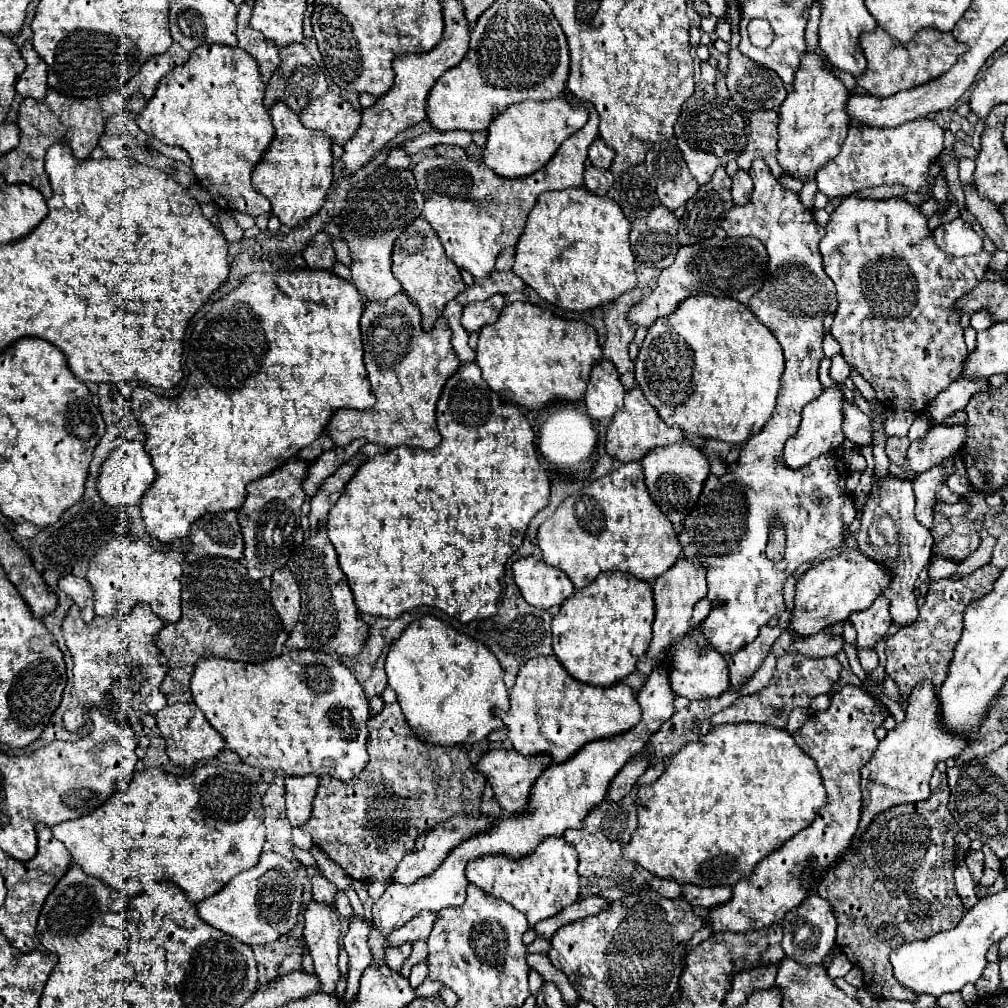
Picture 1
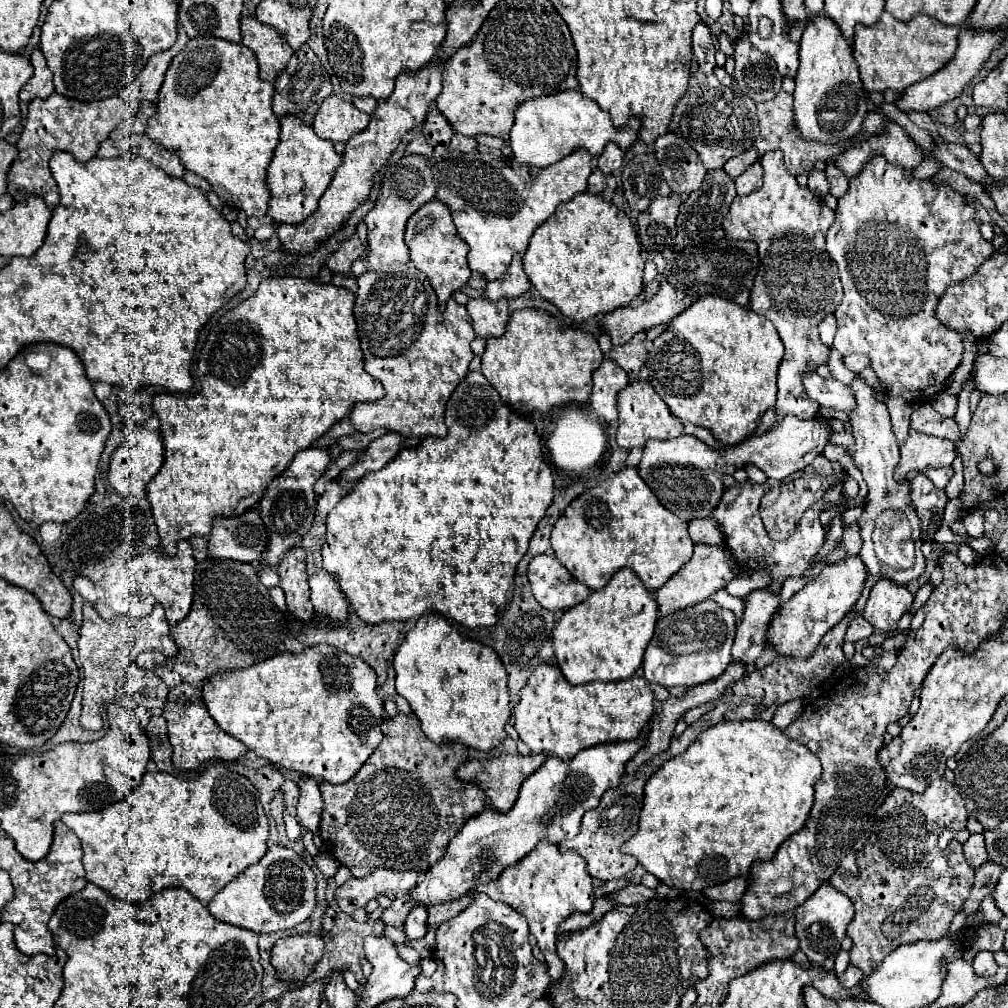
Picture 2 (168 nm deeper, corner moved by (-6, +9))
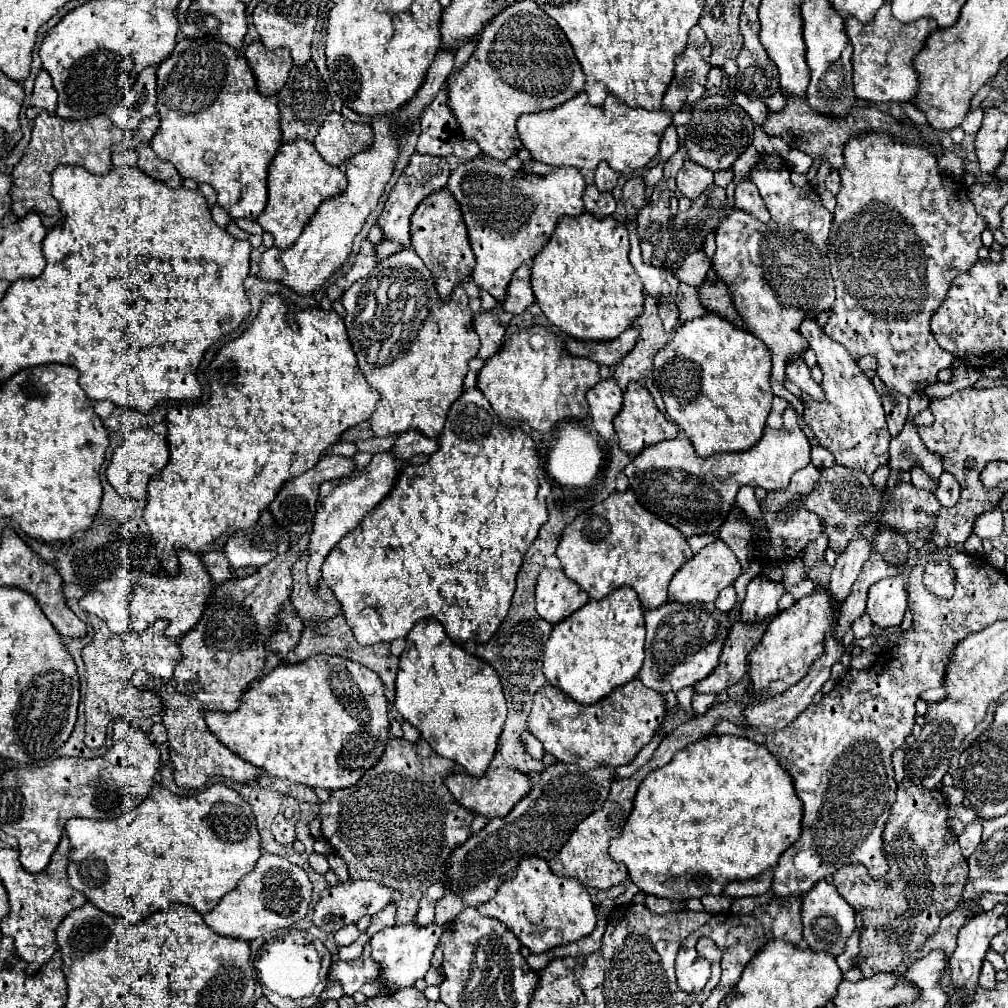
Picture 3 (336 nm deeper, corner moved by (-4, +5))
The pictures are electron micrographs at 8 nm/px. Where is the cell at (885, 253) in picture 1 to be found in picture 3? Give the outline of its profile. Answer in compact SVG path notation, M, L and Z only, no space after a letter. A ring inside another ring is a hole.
M886 132L856 134L844 146L844 164L838 172L842 182L828 238L836 302L830 308L824 332L856 360L866 354L878 358L876 374L884 384L890 390L910 396L916 392L916 384L936 384L938 372L954 360L934 340L930 318L946 300L952 280L976 264L978 250L982 248L980 234L986 224L968 200L966 188L942 174L936 158L920 142L906 142Z

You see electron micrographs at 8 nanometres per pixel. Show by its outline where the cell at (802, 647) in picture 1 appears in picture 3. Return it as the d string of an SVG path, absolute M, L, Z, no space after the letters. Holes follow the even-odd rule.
M864 612L860 618L854 620L852 630L854 630L854 636L856 636L856 638L864 638L864 636L870 636L870 634L874 632L874 624L872 624L868 612Z

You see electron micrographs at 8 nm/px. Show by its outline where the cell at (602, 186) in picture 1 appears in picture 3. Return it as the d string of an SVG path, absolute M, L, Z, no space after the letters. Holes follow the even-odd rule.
M594 184L586 186L584 192L584 206L586 212L590 212L594 218L606 218L612 216L616 210L616 200L612 198L610 192L598 192Z

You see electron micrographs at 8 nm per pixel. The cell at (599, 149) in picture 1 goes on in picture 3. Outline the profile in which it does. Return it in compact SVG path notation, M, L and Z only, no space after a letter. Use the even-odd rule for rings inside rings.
M600 164L594 172L594 184L600 192L612 192L616 188L618 174L608 168L608 164Z

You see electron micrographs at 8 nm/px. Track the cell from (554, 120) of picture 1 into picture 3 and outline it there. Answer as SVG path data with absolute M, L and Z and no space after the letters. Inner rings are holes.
M580 92L560 108L524 114L518 120L518 134L534 160L544 164L594 170L600 162L608 162L614 172L630 174L632 170L644 168L658 154L658 144L670 124L672 114L664 108L658 112L630 108L614 96L609 96L602 106L592 106L586 92Z

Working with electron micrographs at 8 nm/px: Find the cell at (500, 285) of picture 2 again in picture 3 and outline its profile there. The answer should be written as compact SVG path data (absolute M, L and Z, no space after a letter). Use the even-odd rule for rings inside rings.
M522 264L514 276L512 284L508 288L508 300L504 300L504 310L512 314L522 314L530 304L534 304L534 292L530 282L530 266Z

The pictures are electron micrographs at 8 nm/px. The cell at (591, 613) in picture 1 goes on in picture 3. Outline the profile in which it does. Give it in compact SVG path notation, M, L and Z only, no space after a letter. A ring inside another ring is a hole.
M622 586L604 600L590 600L576 616L554 626L544 648L544 676L548 684L566 692L578 704L596 704L614 688L634 680L644 660L644 612L636 592Z

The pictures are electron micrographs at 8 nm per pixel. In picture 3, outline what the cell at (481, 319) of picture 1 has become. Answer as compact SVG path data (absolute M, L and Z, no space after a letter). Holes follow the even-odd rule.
M496 306L490 312L482 312L482 314L474 316L474 328L476 328L476 334L480 336L480 342L482 342L478 358L488 360L500 350L502 340L504 340L504 332L506 332L506 324L510 320L512 320L512 314L504 312L502 306Z

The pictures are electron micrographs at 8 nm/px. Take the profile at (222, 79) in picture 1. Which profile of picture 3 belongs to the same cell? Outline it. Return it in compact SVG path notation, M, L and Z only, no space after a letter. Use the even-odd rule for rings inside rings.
M182 38L170 58L166 58L158 70L158 114L160 130L152 138L150 146L160 160L174 164L182 178L190 178L198 184L210 184L218 194L218 204L228 212L232 220L248 218L256 220L266 206L268 188L266 176L272 158L282 146L280 112L276 96L260 96L254 74L242 50L236 50L222 42L204 42L194 38Z

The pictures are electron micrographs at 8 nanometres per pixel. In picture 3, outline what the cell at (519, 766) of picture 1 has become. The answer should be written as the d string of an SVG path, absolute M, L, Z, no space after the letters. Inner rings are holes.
M488 768L482 778L474 778L466 772L462 774L450 774L444 778L444 784L456 796L456 802L464 808L468 808L474 814L480 814L484 818L504 818L512 812L512 808L530 792L530 782L524 774L516 774L512 768Z

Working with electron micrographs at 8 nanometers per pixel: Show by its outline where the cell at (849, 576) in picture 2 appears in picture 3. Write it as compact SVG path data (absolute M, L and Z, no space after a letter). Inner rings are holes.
M816 590L814 594L800 598L792 608L778 612L748 656L748 680L752 694L762 702L800 682L808 674L810 666L822 656L822 642L828 628L832 628L832 600L828 600L826 590Z

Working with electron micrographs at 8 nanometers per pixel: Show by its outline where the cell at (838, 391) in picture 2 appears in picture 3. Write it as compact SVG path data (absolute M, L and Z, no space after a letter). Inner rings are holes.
M800 356L788 362L788 366L786 366L786 378L792 380L794 384L798 384L798 388L802 392L810 394L814 400L822 400L822 396L824 396L822 394L822 386L812 380L810 368L806 366L806 362Z

